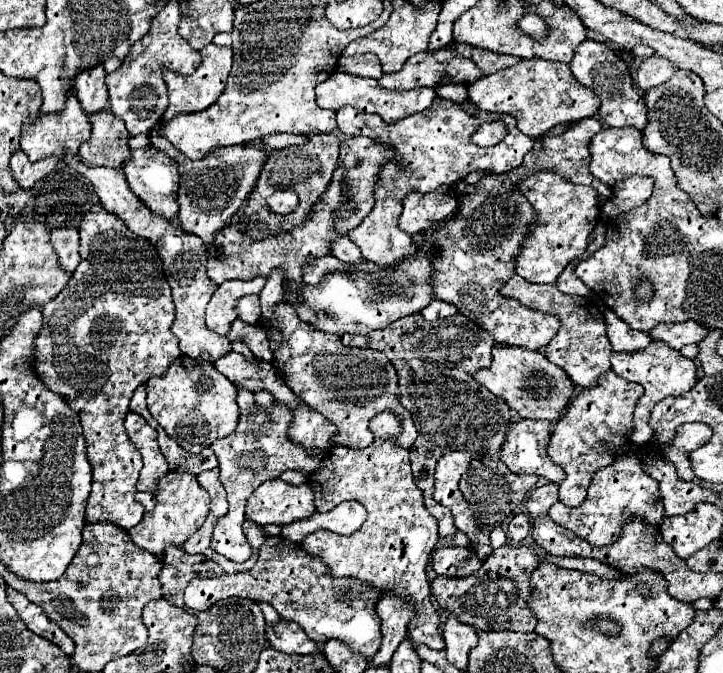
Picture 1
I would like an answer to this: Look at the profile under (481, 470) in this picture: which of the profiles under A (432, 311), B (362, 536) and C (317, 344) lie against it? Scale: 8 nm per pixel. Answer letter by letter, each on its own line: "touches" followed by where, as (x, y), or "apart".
A: touches (437, 318)
B: touches (411, 470)
C: touches (397, 381)

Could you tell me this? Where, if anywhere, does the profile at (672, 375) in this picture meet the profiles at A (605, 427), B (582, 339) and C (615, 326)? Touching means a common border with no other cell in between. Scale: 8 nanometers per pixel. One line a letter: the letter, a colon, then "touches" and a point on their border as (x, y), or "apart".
A: touches (637, 400)
B: touches (609, 360)
C: touches (634, 351)

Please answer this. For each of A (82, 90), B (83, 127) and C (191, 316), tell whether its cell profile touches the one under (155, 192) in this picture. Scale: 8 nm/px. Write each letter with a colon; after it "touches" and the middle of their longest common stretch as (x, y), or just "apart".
A: apart
B: apart
C: touches (139, 198)

